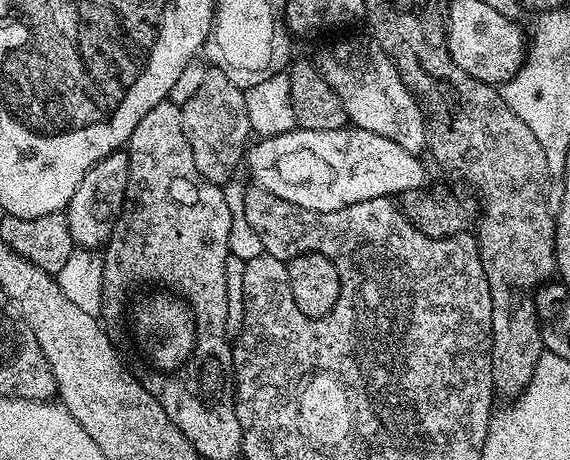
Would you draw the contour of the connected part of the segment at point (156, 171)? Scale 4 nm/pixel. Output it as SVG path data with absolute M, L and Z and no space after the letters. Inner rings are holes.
M168 101L155 105L155 109L151 109L151 113L147 113L147 117L143 117L143 121L139 121L139 125L135 125L135 133L131 133L127 144L127 152L129 155L129 180L126 185L125 203L122 205L121 213L111 232L107 246L104 248L103 256L105 262L105 271L102 274L102 303L101 310L103 319L106 324L115 323L120 333L126 333L126 318L123 314L129 312L129 302L135 296L146 296L150 293L150 287L161 287L183 289L189 299L193 301L197 315L201 319L201 335L205 335L205 331L221 331L221 319L228 321L228 301L225 296L231 288L229 275L225 270L231 264L231 256L229 253L229 238L231 237L231 209L227 209L227 197L224 190L220 186L212 184L211 181L204 180L200 176L198 169L195 167L195 160L192 156L191 145L189 144L189 136L186 135L183 125L181 124L181 109L176 103Z

